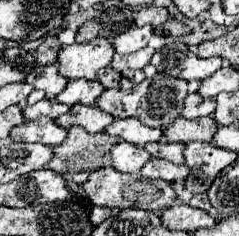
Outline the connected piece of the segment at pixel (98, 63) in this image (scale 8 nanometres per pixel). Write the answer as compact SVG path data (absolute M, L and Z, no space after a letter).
M96 37L88 43L72 43L68 47L60 47L58 51L58 73L66 79L96 79L96 73L110 65L112 55L114 47L104 37Z

